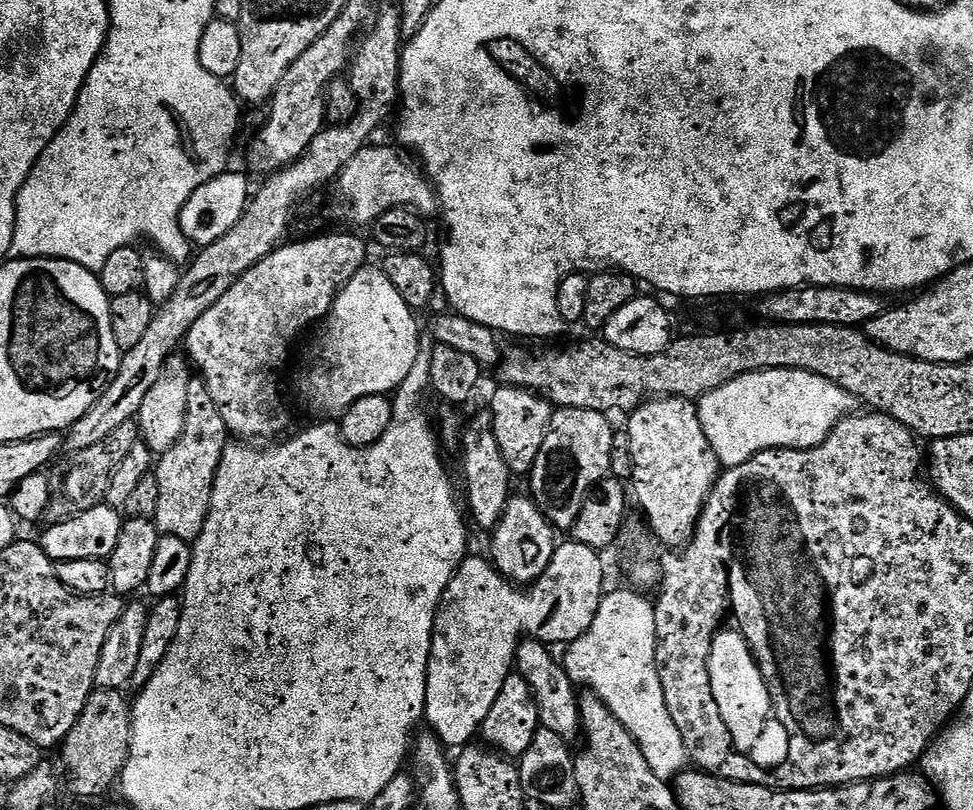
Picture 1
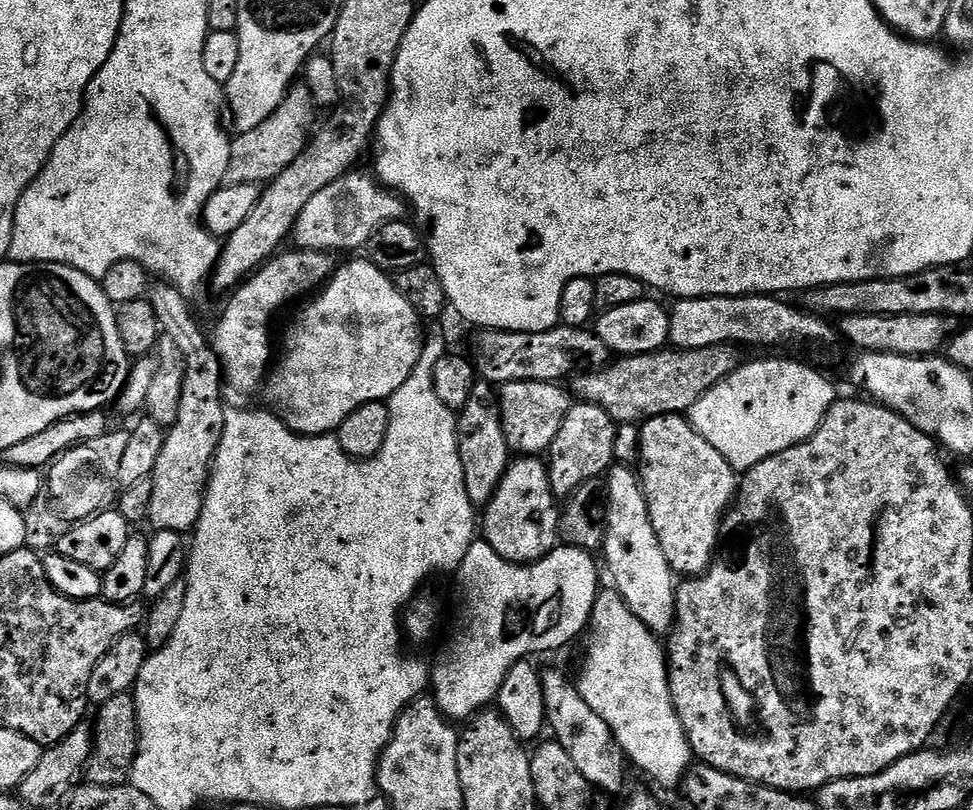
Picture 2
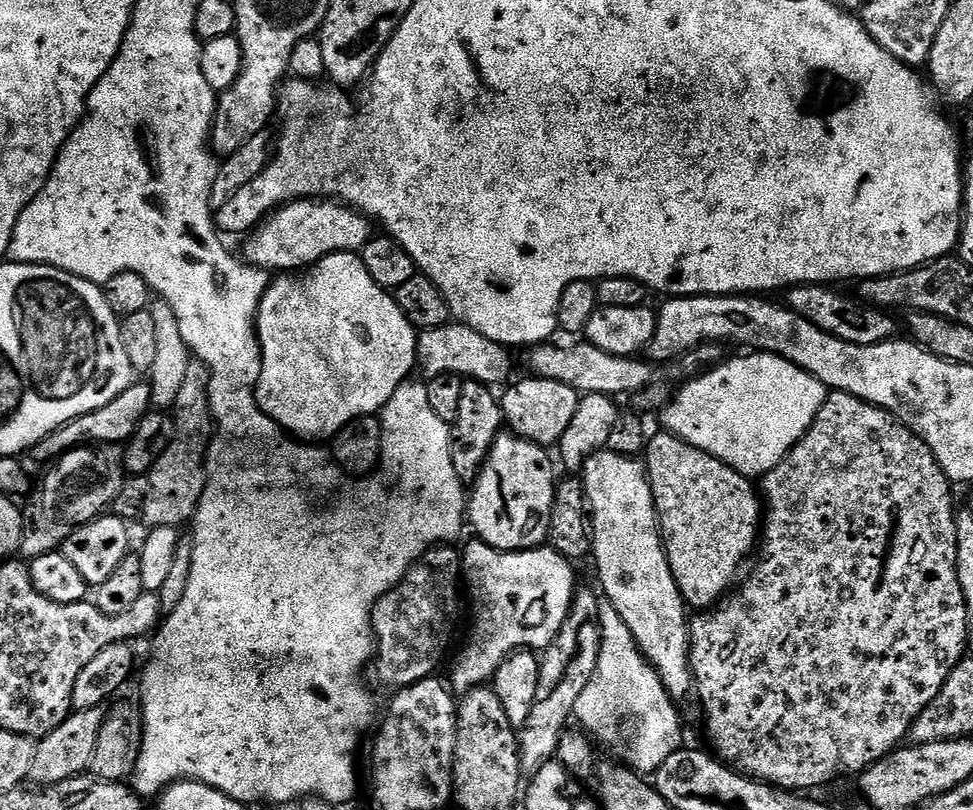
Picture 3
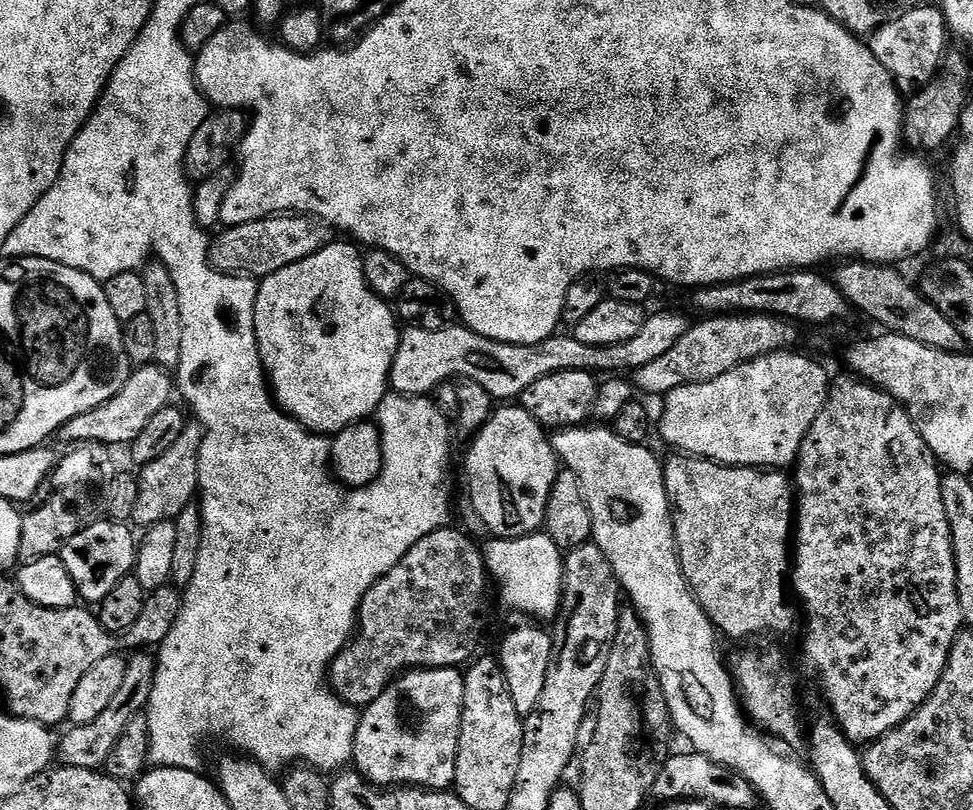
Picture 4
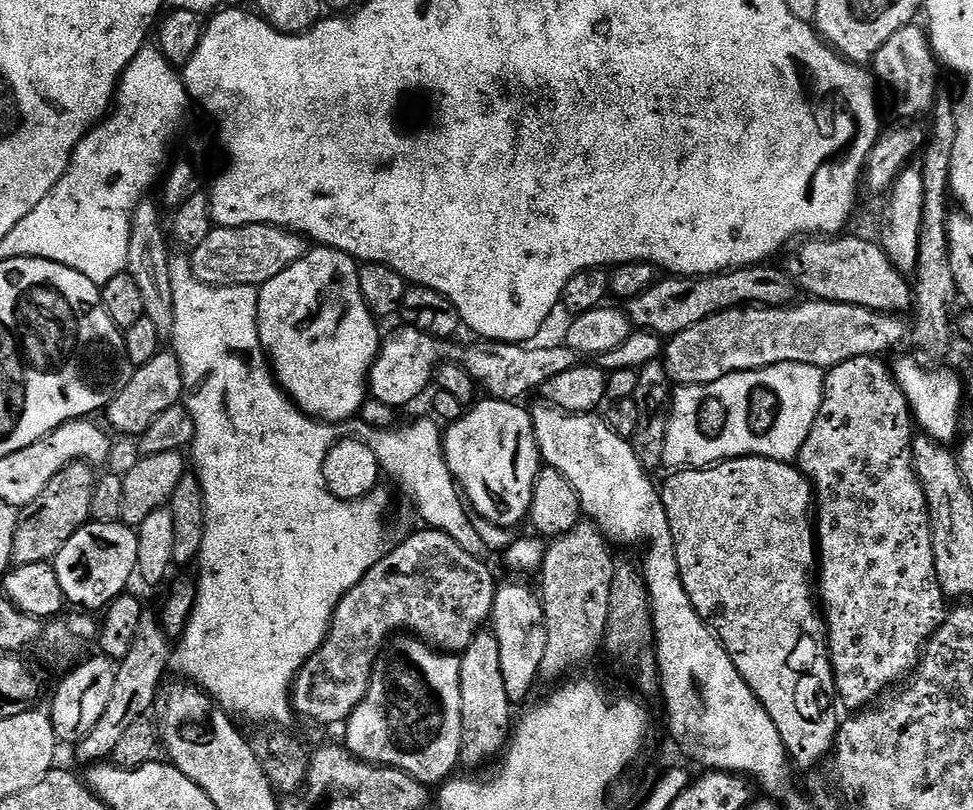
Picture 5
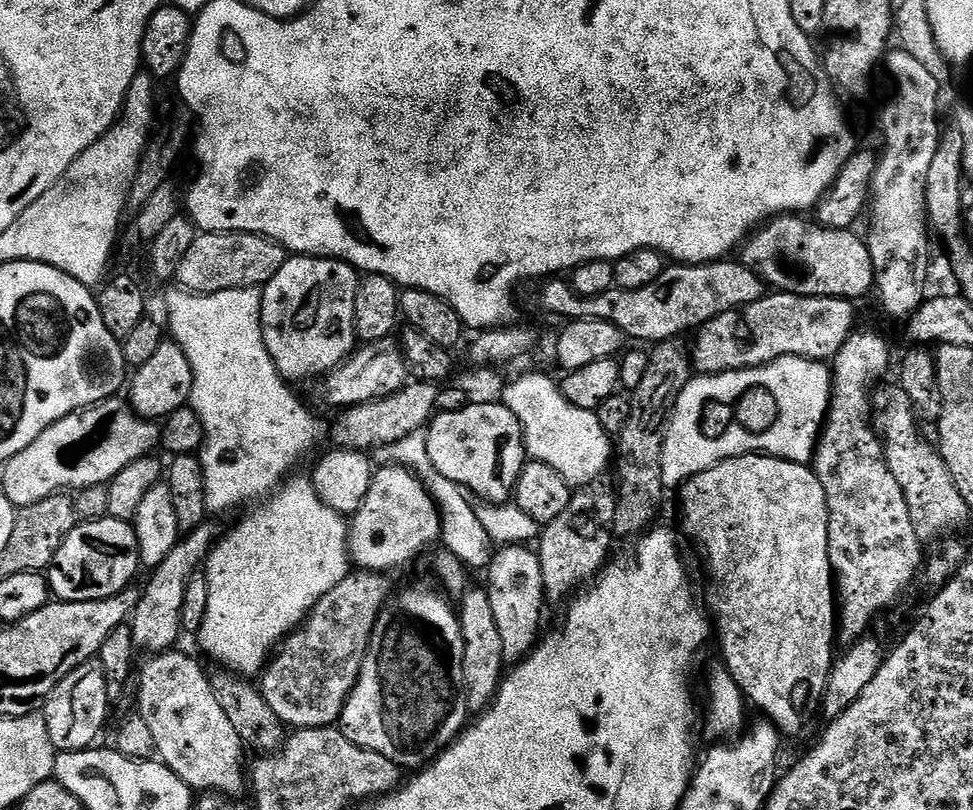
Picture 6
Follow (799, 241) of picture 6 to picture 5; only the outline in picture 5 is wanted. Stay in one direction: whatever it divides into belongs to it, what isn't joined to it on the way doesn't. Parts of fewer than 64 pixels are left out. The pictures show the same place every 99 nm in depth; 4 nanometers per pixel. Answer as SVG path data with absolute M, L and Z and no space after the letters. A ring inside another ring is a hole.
M828 234L823 238L808 238L801 243L804 244L801 248L793 247L787 253L786 263L792 283L801 293L808 292L804 294L817 300L862 306L875 312L907 313L907 308L911 309L914 304L909 277L889 262L875 239L863 240L860 236L848 235Z

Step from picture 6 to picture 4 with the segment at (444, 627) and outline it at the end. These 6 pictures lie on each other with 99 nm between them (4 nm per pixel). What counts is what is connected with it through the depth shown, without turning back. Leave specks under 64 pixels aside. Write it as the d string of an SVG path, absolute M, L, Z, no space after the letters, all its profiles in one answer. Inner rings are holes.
M459 667L418 668L405 671L389 684L374 702L360 712L351 763L355 771L378 788L407 786L448 790L455 785L458 734L462 726L464 672Z

